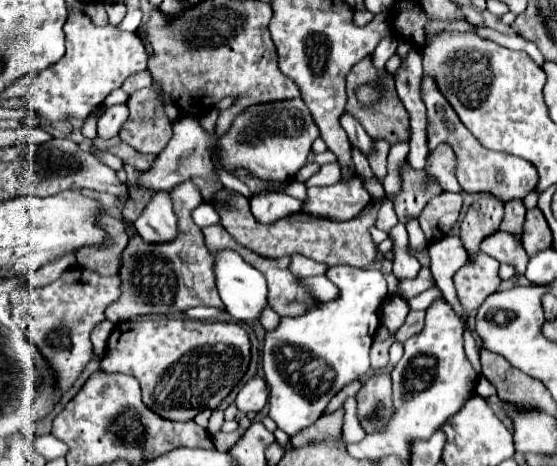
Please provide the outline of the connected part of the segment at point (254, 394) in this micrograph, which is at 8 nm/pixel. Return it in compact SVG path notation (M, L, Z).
M253 376L237 394L237 408L243 410L243 412L259 412L263 410L263 406L267 404L267 396L269 396L269 390L267 390L267 384L261 376Z

